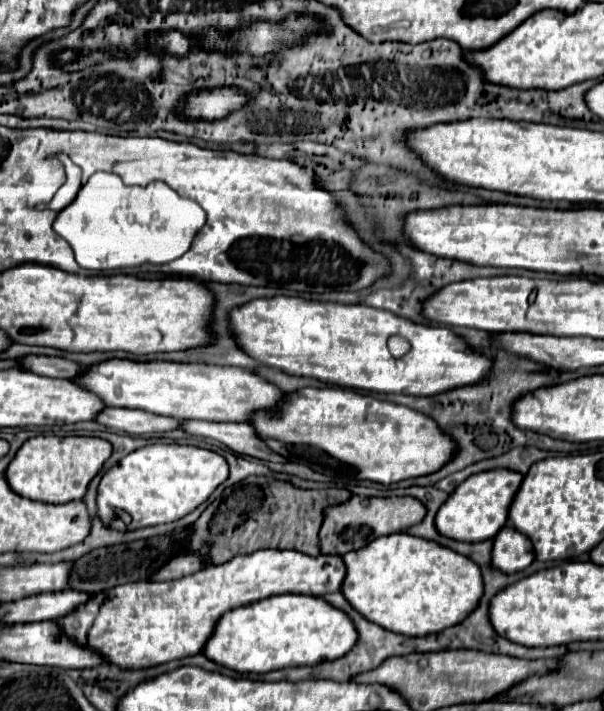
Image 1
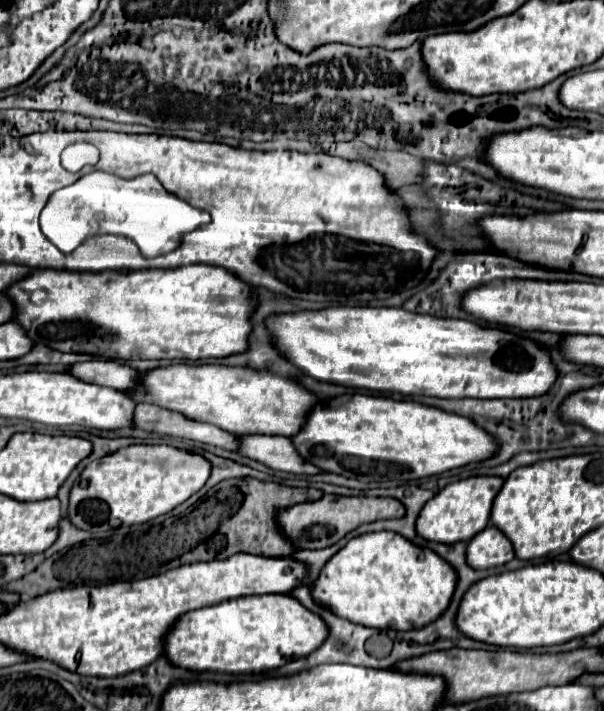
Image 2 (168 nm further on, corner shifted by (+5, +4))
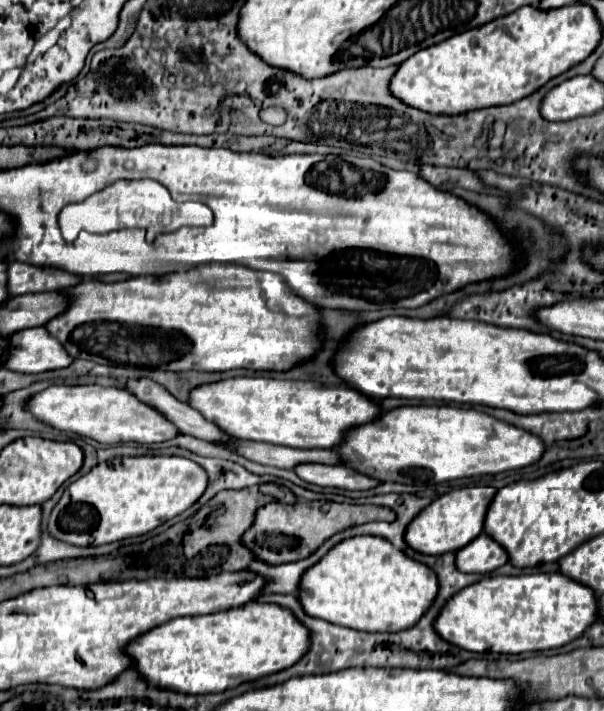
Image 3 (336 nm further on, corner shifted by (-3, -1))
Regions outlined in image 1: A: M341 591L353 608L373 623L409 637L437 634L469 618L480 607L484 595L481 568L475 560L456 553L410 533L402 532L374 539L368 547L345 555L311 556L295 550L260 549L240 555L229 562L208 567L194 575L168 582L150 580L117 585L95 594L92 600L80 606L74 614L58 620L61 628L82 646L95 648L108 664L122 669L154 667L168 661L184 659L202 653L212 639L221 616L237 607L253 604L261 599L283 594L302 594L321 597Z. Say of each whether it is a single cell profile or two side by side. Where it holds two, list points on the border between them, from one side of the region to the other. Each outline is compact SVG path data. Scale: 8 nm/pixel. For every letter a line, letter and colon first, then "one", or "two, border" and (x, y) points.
A: two, border (342, 556), (346, 572), (340, 585), (340, 590)

